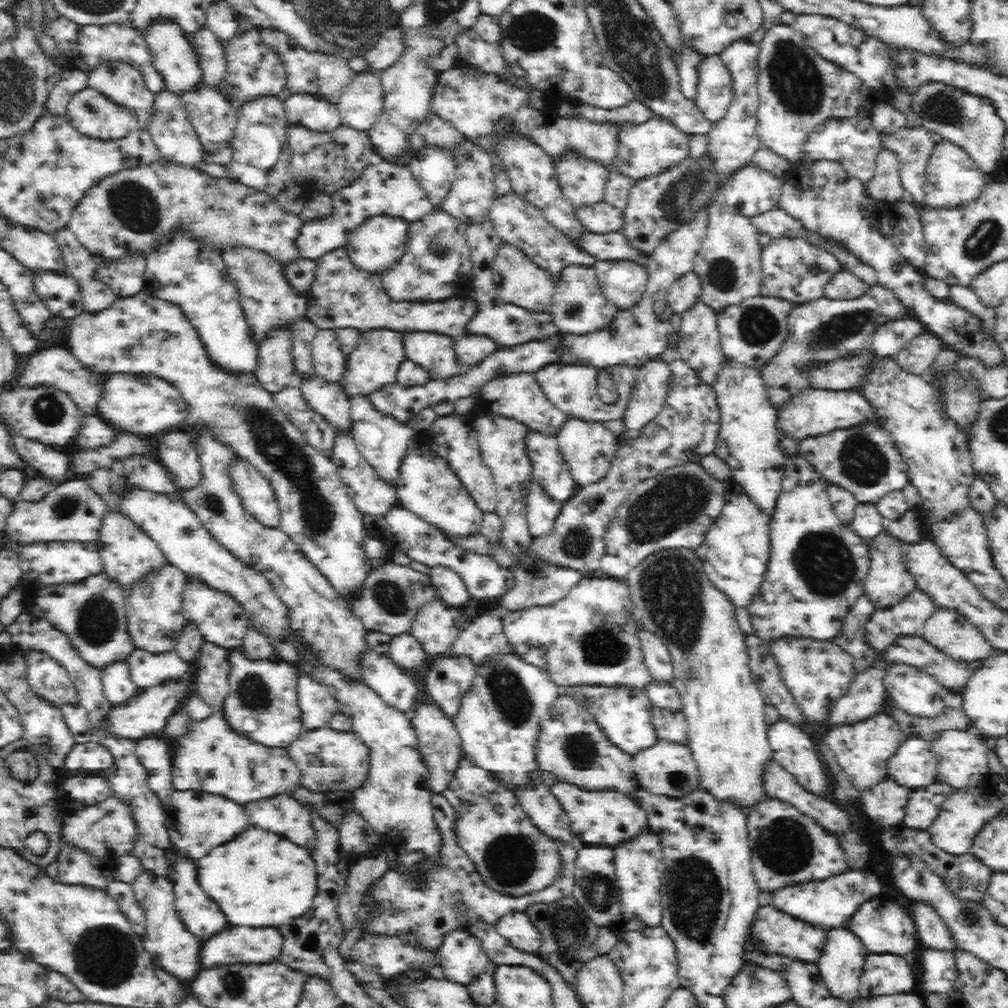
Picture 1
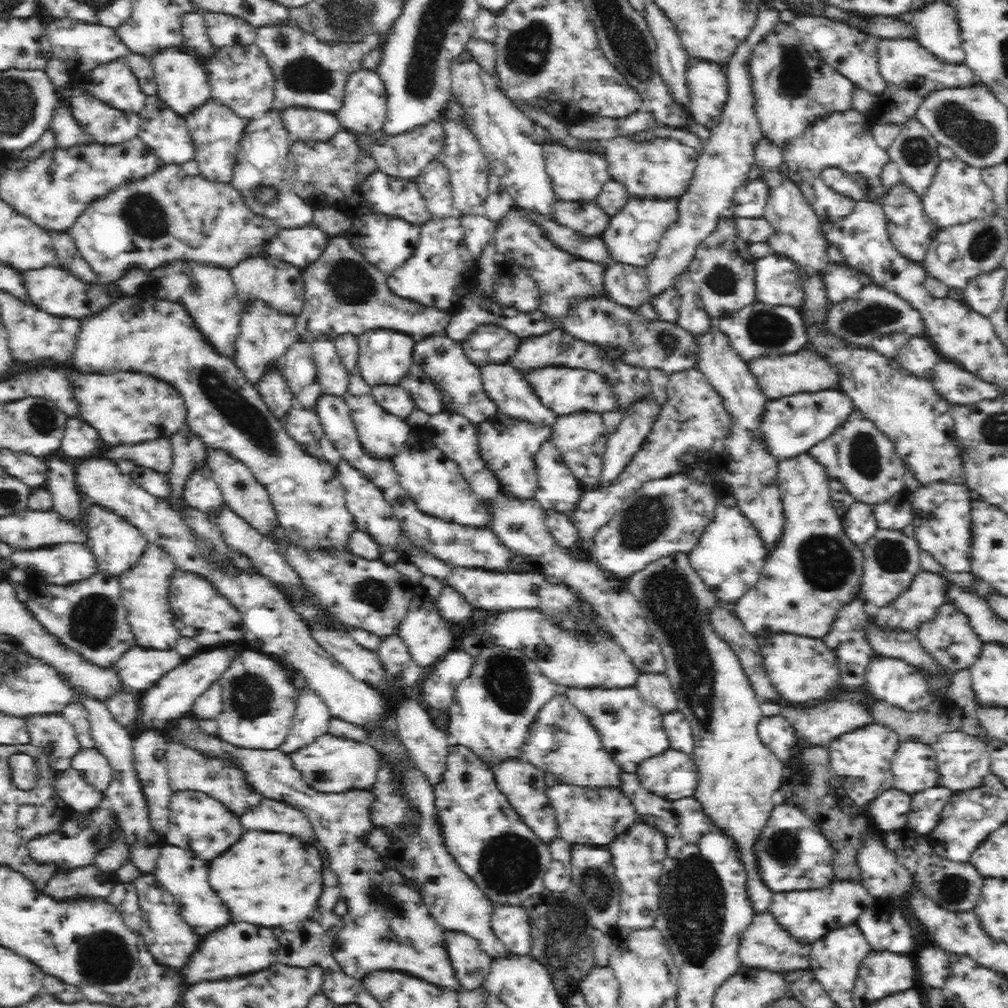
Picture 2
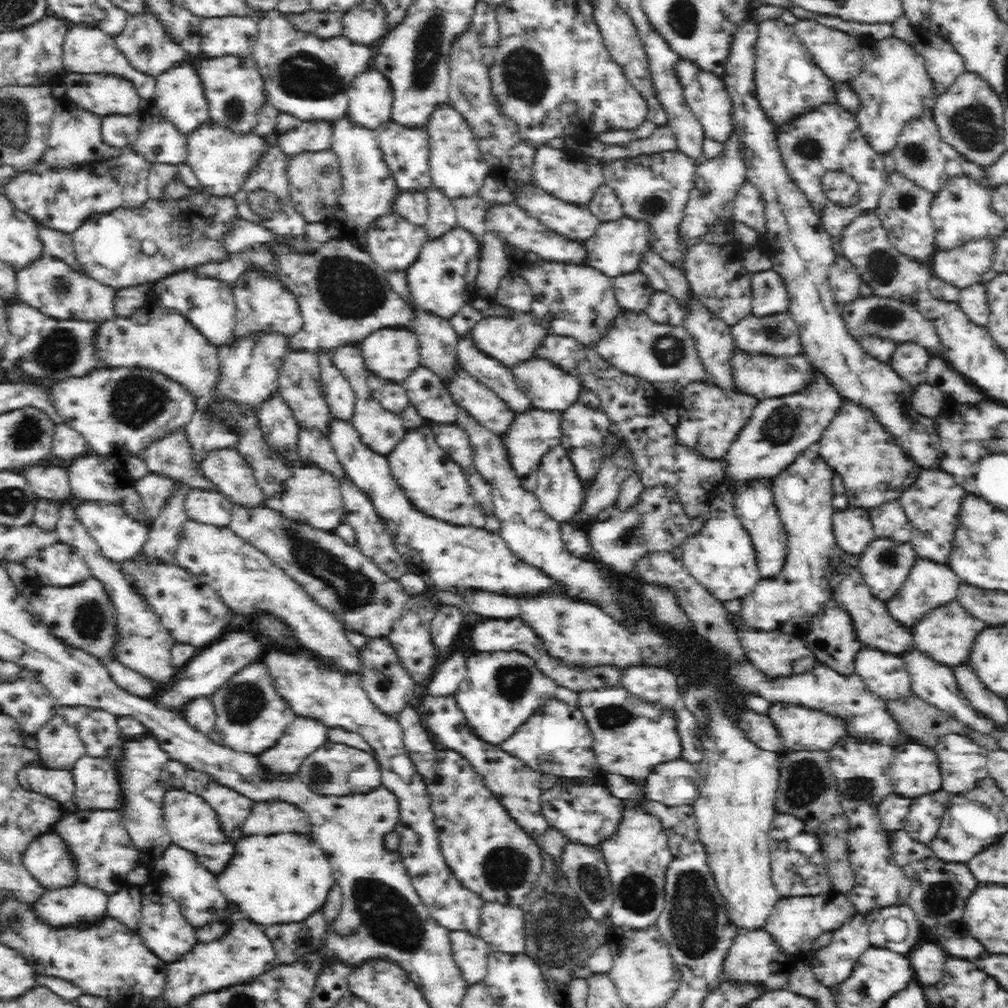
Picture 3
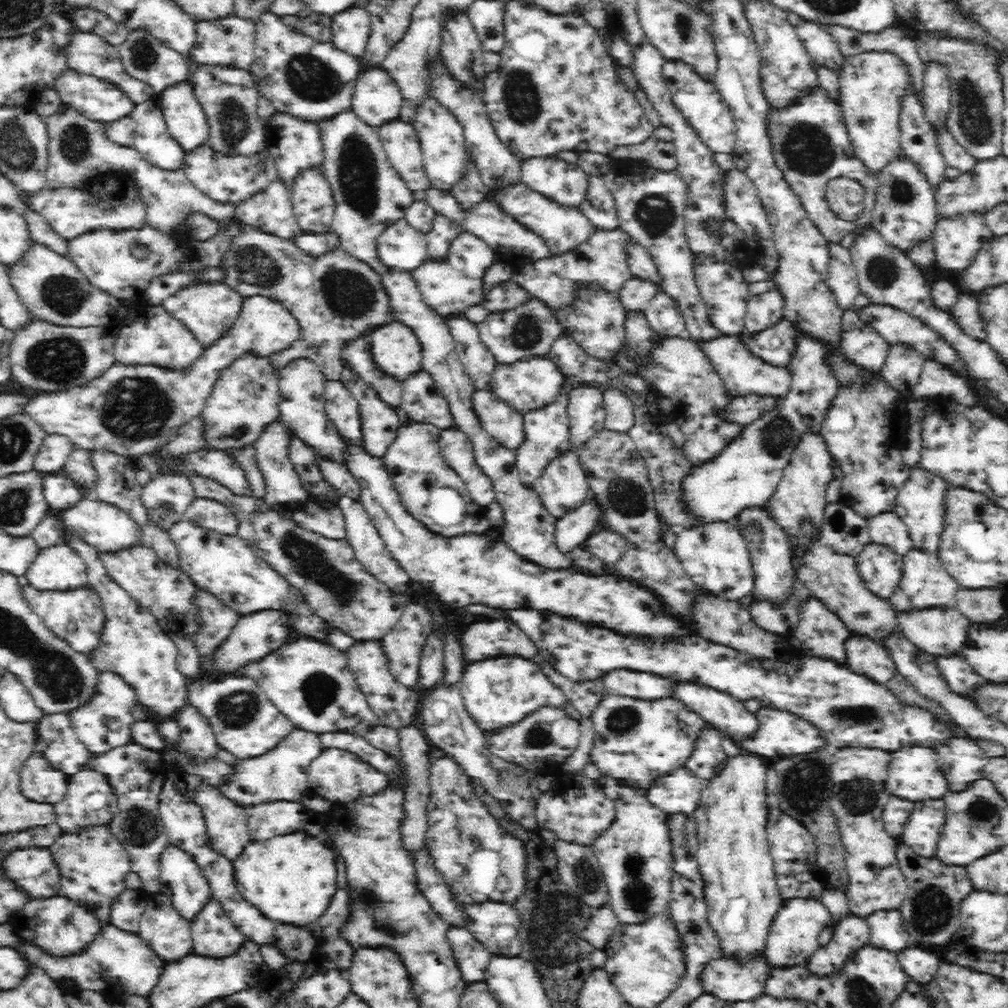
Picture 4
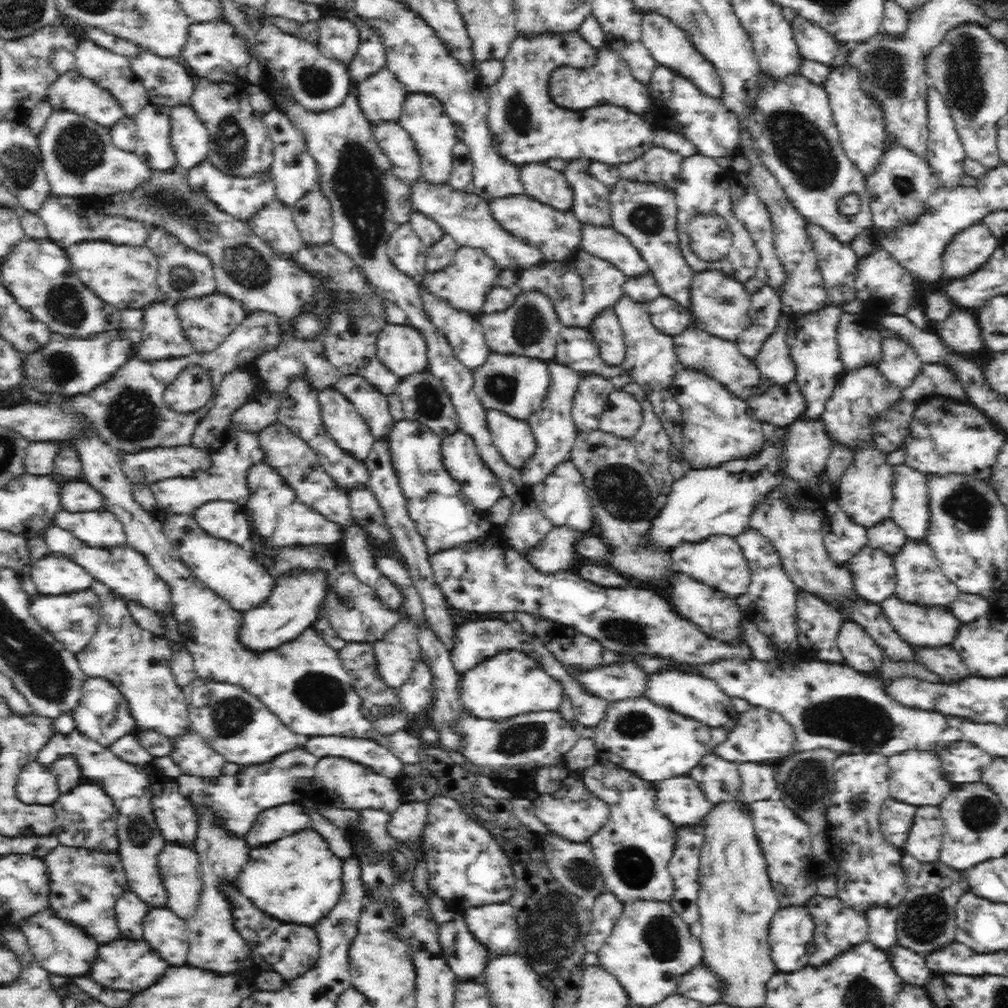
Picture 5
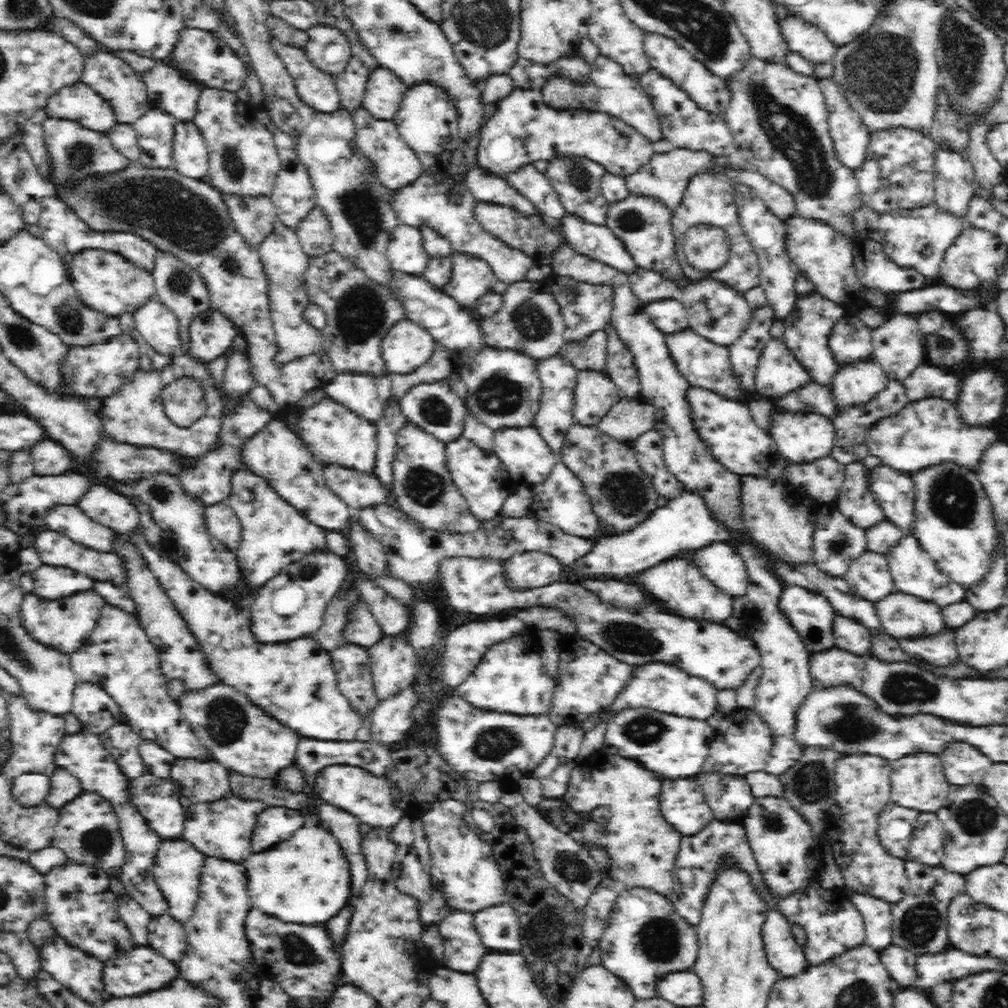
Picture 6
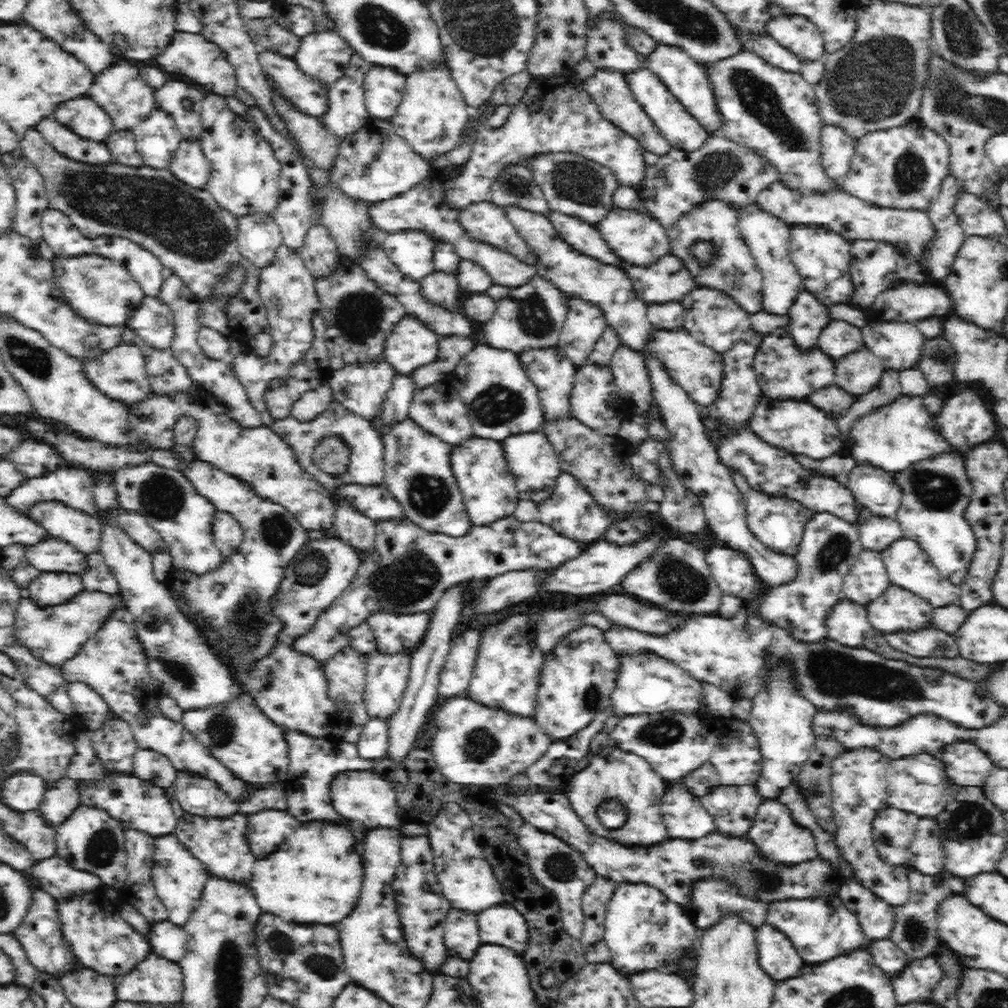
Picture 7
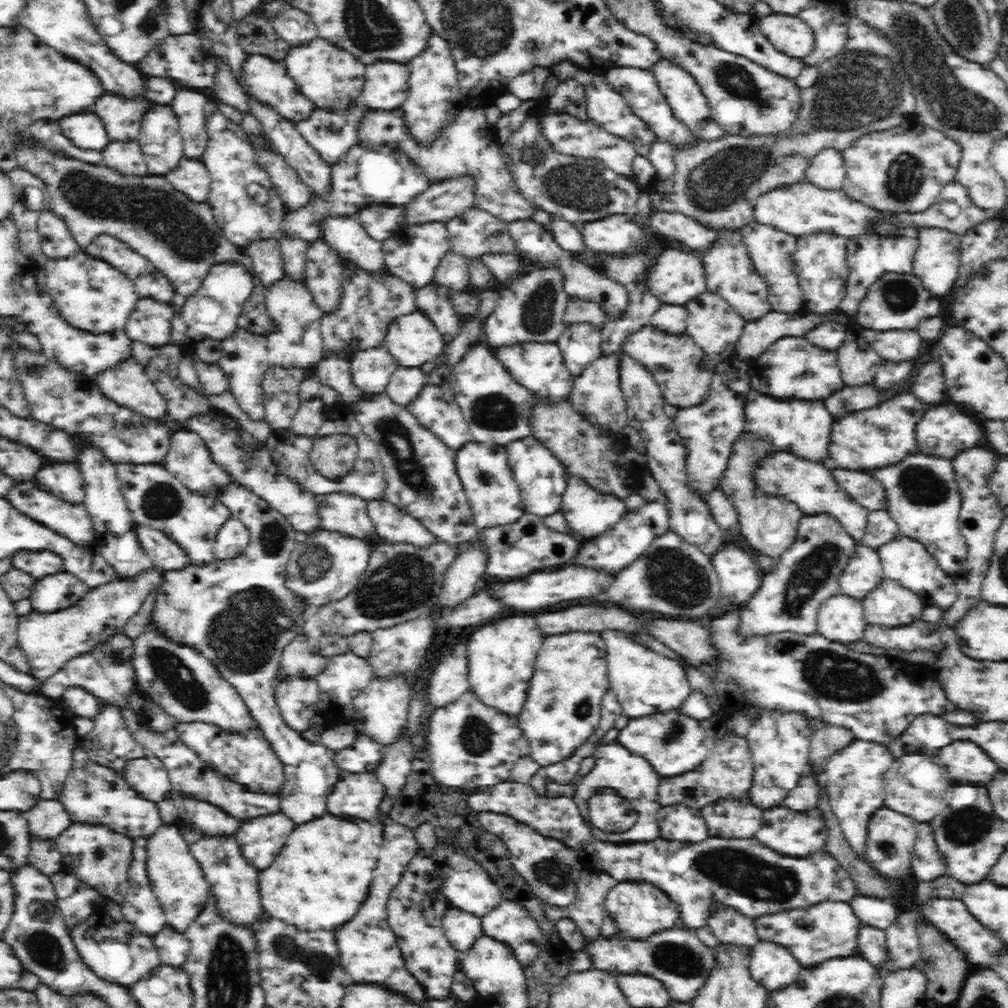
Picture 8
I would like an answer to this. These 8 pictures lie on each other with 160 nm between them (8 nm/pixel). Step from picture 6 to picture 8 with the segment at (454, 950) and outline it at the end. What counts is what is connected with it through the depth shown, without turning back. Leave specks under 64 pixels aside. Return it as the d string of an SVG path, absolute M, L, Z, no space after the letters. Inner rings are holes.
M452 906L444 912L442 926L452 948L460 953L470 949L483 934L480 917Z

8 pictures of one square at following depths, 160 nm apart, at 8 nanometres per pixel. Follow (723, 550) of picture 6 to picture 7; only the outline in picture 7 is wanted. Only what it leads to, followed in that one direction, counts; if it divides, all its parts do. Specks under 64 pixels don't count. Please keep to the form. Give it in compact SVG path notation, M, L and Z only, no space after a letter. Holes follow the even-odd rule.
M714 546L705 554L710 573L723 594L746 598L756 586L755 571L748 557L727 546Z

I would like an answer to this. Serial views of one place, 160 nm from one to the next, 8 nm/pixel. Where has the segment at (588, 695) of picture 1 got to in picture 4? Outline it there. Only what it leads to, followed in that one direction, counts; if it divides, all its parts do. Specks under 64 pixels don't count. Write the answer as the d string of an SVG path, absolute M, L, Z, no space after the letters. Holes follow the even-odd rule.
M606 691L590 718L594 722L594 732L596 732L593 748L589 754L591 762L601 770L603 776L616 778L626 782L626 786L634 786L634 788L648 788L650 784L670 771L684 767L694 748L694 740L700 736L701 726L707 724L696 711L692 711L680 699L660 698L648 701L615 695L610 691Z

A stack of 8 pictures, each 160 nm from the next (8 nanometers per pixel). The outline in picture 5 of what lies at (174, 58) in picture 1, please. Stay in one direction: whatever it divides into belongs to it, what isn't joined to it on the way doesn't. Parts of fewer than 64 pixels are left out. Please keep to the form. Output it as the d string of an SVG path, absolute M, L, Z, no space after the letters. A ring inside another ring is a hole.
M189 104L170 108L171 143L180 169L193 168L207 157L211 135Z

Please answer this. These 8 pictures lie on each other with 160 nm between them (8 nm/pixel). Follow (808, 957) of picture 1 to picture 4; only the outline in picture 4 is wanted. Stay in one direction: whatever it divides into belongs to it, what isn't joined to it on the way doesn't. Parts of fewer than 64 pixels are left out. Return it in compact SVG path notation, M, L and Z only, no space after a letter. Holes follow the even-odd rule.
M758 951L755 955L746 956L743 959L730 955L718 957L708 962L704 972L702 972L705 994L714 994L731 1003L752 1001L765 992L766 982L770 978L773 968L773 964L768 961L768 957L762 951Z

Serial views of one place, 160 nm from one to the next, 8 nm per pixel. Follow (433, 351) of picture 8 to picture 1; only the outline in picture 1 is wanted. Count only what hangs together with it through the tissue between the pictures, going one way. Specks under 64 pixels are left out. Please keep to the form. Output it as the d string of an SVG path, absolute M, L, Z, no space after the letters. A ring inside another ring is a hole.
M372 329L363 331L357 345L345 360L345 371L338 382L343 392L350 398L368 396L387 384L397 381L397 370L405 359L402 332L388 329Z

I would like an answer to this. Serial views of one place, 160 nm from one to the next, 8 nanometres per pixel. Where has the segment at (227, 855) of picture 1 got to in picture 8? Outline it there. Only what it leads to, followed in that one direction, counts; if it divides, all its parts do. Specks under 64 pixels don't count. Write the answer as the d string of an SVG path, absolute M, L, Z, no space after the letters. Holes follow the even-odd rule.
M330 813L298 826L272 866L258 874L262 910L268 912L268 917L292 922L304 930L340 928L340 924L356 914L360 902L368 896L372 866L376 866L376 854L372 850L376 850L376 844L379 846L382 829L382 822L336 817Z

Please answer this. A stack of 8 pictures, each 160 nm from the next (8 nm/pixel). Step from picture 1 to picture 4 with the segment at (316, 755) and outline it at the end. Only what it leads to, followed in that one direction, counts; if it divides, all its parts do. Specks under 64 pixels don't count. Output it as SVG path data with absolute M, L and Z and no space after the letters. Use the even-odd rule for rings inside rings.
M334 747L325 748L307 766L307 786L332 802L350 802L365 795L380 794L389 785L386 773L364 762L357 754Z

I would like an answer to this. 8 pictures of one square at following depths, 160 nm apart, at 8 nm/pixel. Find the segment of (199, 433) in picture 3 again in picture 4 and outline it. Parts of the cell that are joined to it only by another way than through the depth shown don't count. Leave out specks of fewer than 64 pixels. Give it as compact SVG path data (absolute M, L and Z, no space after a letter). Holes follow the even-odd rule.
M248 351L236 357L217 374L212 392L209 394L200 416L205 448L227 452L240 450L245 445L255 443L262 429L269 422L279 418L279 402L281 400L279 389L280 375L276 365L270 360L271 356L256 355L256 353Z

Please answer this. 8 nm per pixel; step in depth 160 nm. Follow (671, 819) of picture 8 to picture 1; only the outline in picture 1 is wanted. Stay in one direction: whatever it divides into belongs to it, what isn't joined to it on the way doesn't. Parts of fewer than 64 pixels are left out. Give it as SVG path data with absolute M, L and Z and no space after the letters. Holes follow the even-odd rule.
M658 739L649 747L636 751L632 760L639 786L654 795L680 798L692 793L700 785L700 773L687 744Z

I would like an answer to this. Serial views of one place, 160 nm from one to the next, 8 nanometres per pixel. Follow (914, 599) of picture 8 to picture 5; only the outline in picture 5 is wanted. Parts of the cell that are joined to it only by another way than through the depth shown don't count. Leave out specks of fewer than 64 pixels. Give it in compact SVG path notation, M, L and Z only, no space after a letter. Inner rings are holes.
M895 595L890 596L880 603L884 616L888 622L892 622L892 626L896 628L896 632L902 637L904 641L912 644L914 647L924 649L940 649L954 643L954 638L962 626L960 619L956 618L954 613L950 610L938 610L938 612L930 612L924 606L918 604L908 604L898 600Z

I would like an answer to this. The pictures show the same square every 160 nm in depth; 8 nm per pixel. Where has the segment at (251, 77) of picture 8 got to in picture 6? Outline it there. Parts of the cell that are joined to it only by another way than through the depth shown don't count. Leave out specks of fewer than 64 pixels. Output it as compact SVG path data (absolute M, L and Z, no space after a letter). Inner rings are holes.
M270 37L270 46L282 60L296 85L299 98L317 112L334 112L341 108L341 94L336 87L338 76L324 72L308 59L304 47L282 43Z

